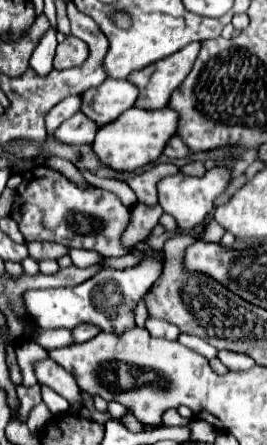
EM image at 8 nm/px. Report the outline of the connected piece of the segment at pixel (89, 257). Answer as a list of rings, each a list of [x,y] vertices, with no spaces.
[[[71,248],[69,256],[71,256],[73,264],[79,266],[79,268],[87,268],[87,266],[105,262],[105,258],[99,252],[93,252],[93,250],[75,250],[75,248]]]

